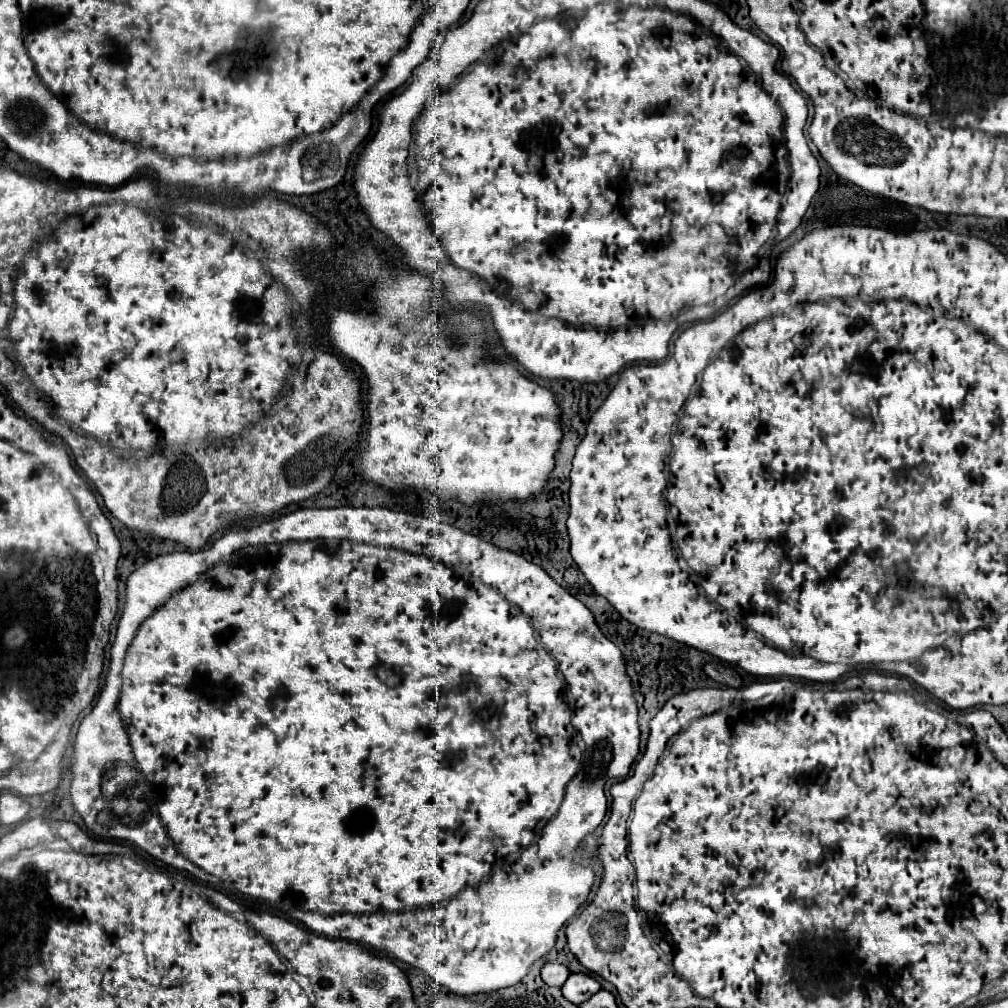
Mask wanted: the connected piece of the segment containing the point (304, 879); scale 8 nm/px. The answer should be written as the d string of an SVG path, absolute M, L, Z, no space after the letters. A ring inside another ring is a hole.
M354 506L300 508L296 512L290 512L272 520L264 520L256 526L240 528L234 532L228 530L210 548L204 548L198 552L164 554L146 562L138 570L134 570L126 580L126 600L124 600L124 610L118 622L118 634L110 650L110 670L106 674L104 686L93 707L92 712L80 722L80 728L74 738L69 766L62 770L62 778L63 774L72 774L70 798L76 812L80 814L80 818L84 820L90 832L106 840L126 840L140 846L156 860L174 868L186 870L204 882L208 882L210 878L206 876L206 872L212 876L218 876L220 880L228 880L240 892L248 896L278 902L280 908L290 918L294 918L292 916L294 910L304 910L304 912L298 912L298 922L306 924L312 932L328 936L328 938L352 940L372 948L378 954L394 956L418 970L424 970L434 982L446 986L450 992L460 996L492 992L506 986L514 986L526 976L528 968L536 960L540 960L552 950L558 930L569 922L576 914L576 910L586 902L590 894L590 886L594 882L594 872L588 866L584 866L576 848L582 842L582 838L594 832L604 820L604 814L606 814L604 782L608 776L612 778L628 776L630 766L640 752L638 706L634 698L632 678L626 674L626 662L618 646L612 644L600 632L592 612L580 600L576 600L566 588L556 584L544 572L544 568L524 560L522 556L516 556L510 550L498 548L474 534L458 530L436 518L416 516L408 512L394 512L388 508L364 508L364 506L362 508L354 508ZM252 544L268 546L256 546L252 552L240 556L238 560L223 562L232 557L236 550L252 546ZM134 758L138 762L138 768L146 776L146 780L158 790L160 816L156 812L156 798L150 786L144 788L142 784L142 788L132 790L132 796L130 796L132 808L124 816L116 816L108 808L108 800L100 792L100 782L102 782L106 764L124 762L128 766L134 766ZM518 850L524 850L520 858L505 866L505 860L500 858Z

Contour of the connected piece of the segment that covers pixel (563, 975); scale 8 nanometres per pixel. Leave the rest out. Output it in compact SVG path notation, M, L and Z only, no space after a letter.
M548 962L542 966L542 980L548 986L562 986L570 976L570 970L558 962Z

